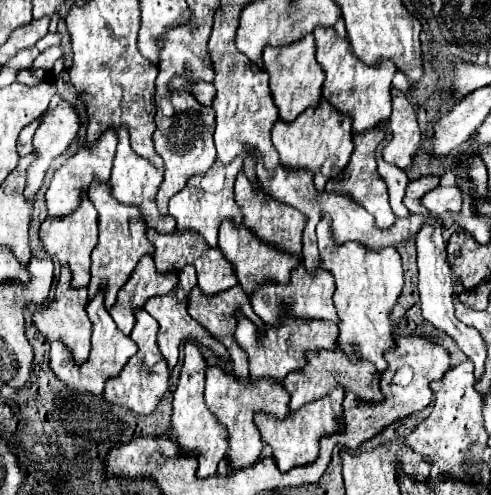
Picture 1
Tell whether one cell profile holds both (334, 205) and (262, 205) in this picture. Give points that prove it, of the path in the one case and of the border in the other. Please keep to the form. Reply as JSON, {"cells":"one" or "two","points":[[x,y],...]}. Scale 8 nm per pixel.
{"cells":"two","points":[[263,188],[270,198],[273,198],[280,204],[296,208],[297,211],[300,211],[307,218],[301,239],[303,246],[302,259]]}

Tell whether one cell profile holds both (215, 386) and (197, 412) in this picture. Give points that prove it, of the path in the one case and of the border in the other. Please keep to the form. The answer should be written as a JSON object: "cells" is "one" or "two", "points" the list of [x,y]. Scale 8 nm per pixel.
{"cells":"two","points":[[207,368],[204,402],[208,410],[216,415],[216,420],[219,420],[220,424],[226,427],[228,449],[225,457]]}

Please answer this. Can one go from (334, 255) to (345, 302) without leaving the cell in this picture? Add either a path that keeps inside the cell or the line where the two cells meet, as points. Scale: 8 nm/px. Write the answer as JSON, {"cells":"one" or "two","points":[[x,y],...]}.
{"cells":"one","points":[[346,279]]}

